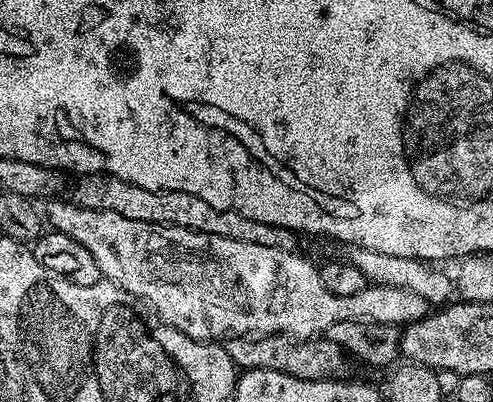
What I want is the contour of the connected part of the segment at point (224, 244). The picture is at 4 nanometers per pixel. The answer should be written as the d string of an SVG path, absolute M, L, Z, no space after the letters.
M71 199L56 200L47 202L47 224L57 233L78 239L78 243L82 243L82 247L94 255L94 263L98 263L101 278L139 297L161 321L196 341L216 343L229 337L265 333L282 333L307 339L327 334L334 323L361 321L403 327L428 316L430 312L429 303L422 299L422 295L414 295L414 291L406 291L402 287L369 283L354 295L334 295L326 291L319 268L315 264L312 266L306 258L299 257L296 251L262 247L258 243L242 243L238 239L222 239L218 235L206 235L177 225L140 223L138 219L126 219L126 215L118 215L114 211L82 207Z

